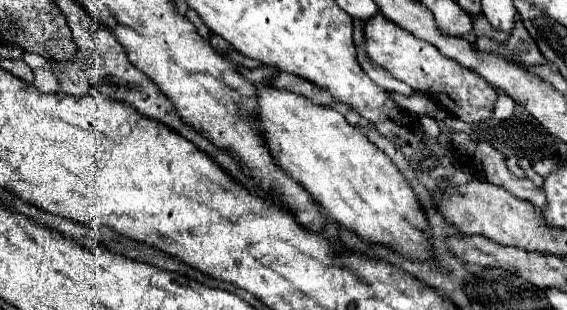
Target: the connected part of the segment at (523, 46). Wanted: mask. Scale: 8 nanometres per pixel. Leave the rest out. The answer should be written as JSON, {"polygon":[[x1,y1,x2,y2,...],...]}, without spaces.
{"polygon":[[521,20,515,22,515,32,507,40,507,50,515,52,515,60,527,68,537,66,537,64,547,64,547,60,539,52,535,40,529,36]]}

